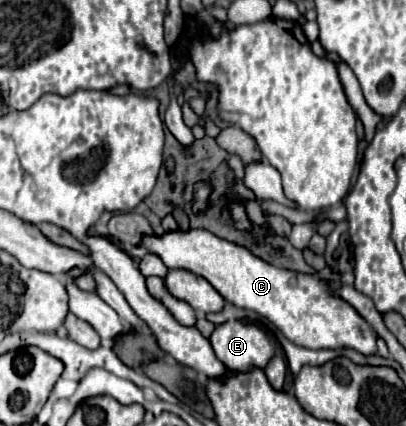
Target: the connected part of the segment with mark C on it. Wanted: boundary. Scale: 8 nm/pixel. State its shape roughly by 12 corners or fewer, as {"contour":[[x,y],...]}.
{"contour":[[207,230],[145,236],[293,344],[377,354],[369,324],[309,274]]}

